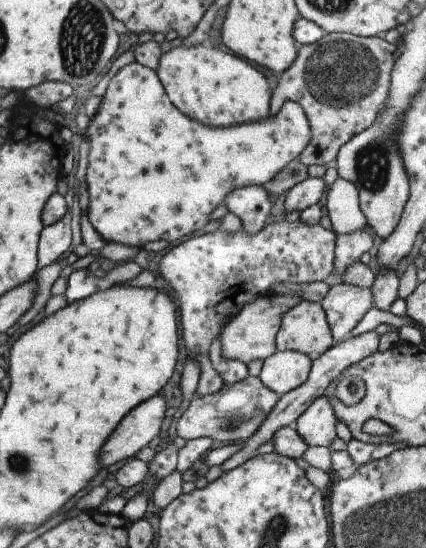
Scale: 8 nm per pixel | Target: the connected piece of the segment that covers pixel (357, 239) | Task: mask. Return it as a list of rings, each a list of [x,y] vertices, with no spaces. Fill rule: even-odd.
[[[366,229],[351,234],[336,234],[333,272],[341,276],[345,272],[343,268],[357,262],[359,256],[371,248],[371,244],[373,244],[373,235]]]

